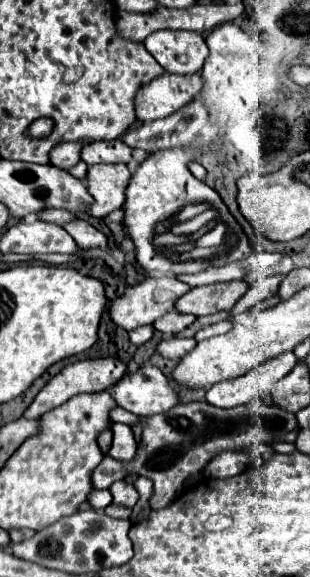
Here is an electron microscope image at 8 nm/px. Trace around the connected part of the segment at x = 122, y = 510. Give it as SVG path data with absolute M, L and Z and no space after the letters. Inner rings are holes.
M110 503L110 505L104 509L104 513L106 513L108 517L114 517L114 519L130 519L132 509L128 509L128 507L124 507L124 505Z

